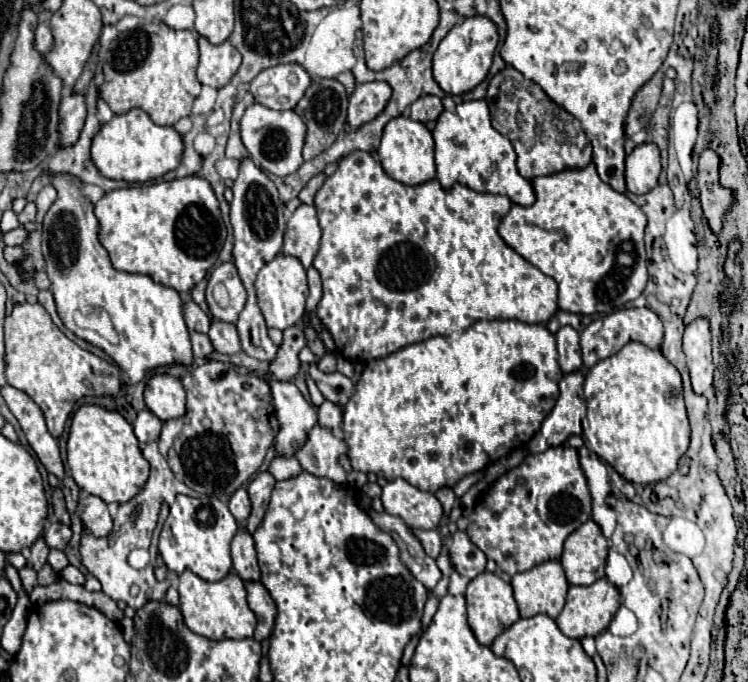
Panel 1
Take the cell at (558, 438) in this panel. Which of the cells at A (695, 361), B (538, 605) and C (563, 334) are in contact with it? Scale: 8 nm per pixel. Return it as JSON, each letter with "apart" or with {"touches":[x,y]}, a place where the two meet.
{"A":"apart","B":"apart","C":{"touches":[573,371]}}

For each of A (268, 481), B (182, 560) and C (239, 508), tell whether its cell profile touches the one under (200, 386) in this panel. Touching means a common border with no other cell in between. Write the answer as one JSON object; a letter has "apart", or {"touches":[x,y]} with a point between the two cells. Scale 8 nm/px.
{"A":{"touches":[253,476]},"B":{"touches":[211,496]},"C":{"touches":[238,489]}}

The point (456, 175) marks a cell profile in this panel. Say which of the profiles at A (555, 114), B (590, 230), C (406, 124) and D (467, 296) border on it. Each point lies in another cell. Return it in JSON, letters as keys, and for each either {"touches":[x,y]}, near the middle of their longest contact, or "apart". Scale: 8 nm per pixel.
{"A":{"touches":[508,138]},"B":{"touches":[529,204]},"C":{"touches":[433,154]},"D":{"touches":[473,190]}}

